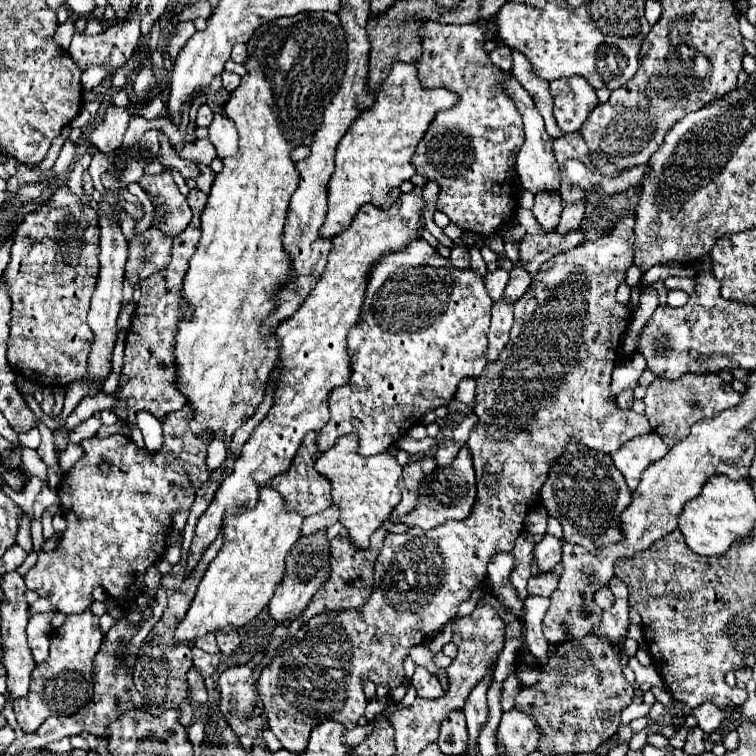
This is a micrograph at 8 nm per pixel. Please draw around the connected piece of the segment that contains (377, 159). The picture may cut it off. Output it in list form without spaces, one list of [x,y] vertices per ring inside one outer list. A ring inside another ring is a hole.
[[[394,63],[378,87],[378,99],[354,119],[336,147],[336,167],[328,181],[328,213],[320,237],[332,239],[342,233],[364,203],[382,207],[388,193],[416,173],[410,157],[436,113],[456,103],[458,95],[448,89],[422,89],[412,63]]]

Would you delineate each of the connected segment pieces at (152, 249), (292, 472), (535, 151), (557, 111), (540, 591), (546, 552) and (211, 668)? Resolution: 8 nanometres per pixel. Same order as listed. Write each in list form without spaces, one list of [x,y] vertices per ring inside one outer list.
[[[150,227],[142,235],[132,237],[130,241],[130,259],[126,263],[126,273],[132,287],[140,285],[148,275],[166,269],[170,263],[172,239],[162,231]]]
[[[316,431],[308,433],[304,439],[302,439],[302,445],[298,447],[298,453],[294,455],[294,461],[290,465],[290,469],[284,473],[284,475],[278,475],[270,481],[270,487],[276,489],[282,499],[286,501],[288,509],[296,509],[296,513],[302,513],[302,517],[310,517],[310,515],[316,515],[324,509],[330,507],[330,481],[326,481],[316,469],[314,469],[314,461],[318,457],[318,451],[316,451]]]
[[[514,77],[506,83],[506,91],[516,101],[518,111],[522,113],[522,119],[524,119],[526,141],[524,141],[520,153],[518,153],[518,159],[516,159],[516,171],[518,171],[518,177],[520,177],[522,187],[526,191],[530,191],[530,193],[538,193],[538,191],[558,191],[560,189],[560,169],[558,169],[558,163],[556,163],[554,153],[552,153],[554,139],[550,139],[550,135],[546,133],[544,121],[542,121],[538,109],[534,107],[532,97],[522,89],[522,85]]]
[[[578,75],[550,83],[554,99],[554,117],[564,133],[578,131],[588,113],[598,105],[596,91]]]
[[[550,573],[550,575],[531,576],[528,580],[527,590],[530,595],[542,595],[542,597],[550,597],[550,593],[556,589],[558,585],[558,575]]]
[[[544,535],[544,539],[534,547],[534,561],[540,573],[548,573],[562,559],[562,541],[552,535]]]
[[[192,649],[192,661],[194,661],[194,667],[202,673],[202,677],[212,677],[218,669],[218,655],[210,655],[210,653],[204,653],[202,649]]]

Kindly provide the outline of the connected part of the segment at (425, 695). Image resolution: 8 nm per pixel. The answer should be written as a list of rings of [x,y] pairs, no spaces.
[[[424,667],[416,669],[416,673],[412,677],[412,687],[416,687],[418,697],[422,697],[422,699],[438,699],[444,693],[440,681],[434,675],[430,675]]]

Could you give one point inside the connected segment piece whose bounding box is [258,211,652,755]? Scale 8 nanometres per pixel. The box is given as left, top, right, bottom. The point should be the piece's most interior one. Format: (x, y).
(552, 381)

